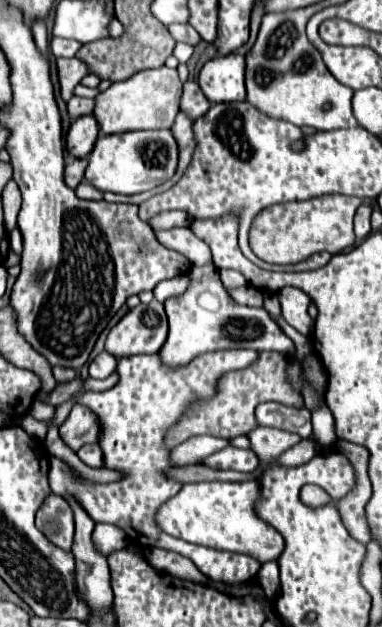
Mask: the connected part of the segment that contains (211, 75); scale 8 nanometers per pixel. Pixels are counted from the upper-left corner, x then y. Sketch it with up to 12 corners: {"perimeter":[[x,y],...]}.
{"perimeter":[[225,54],[199,72],[211,104],[245,100],[245,56]]}

